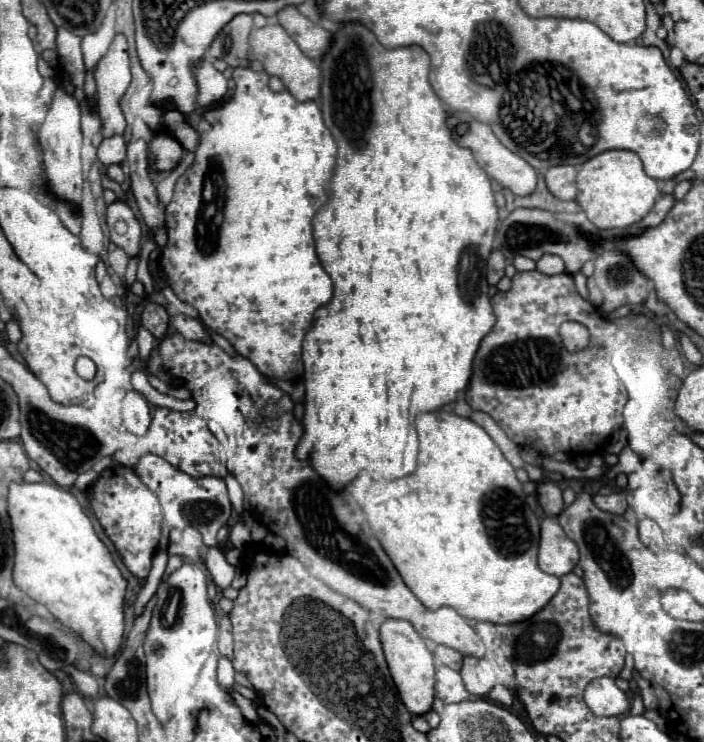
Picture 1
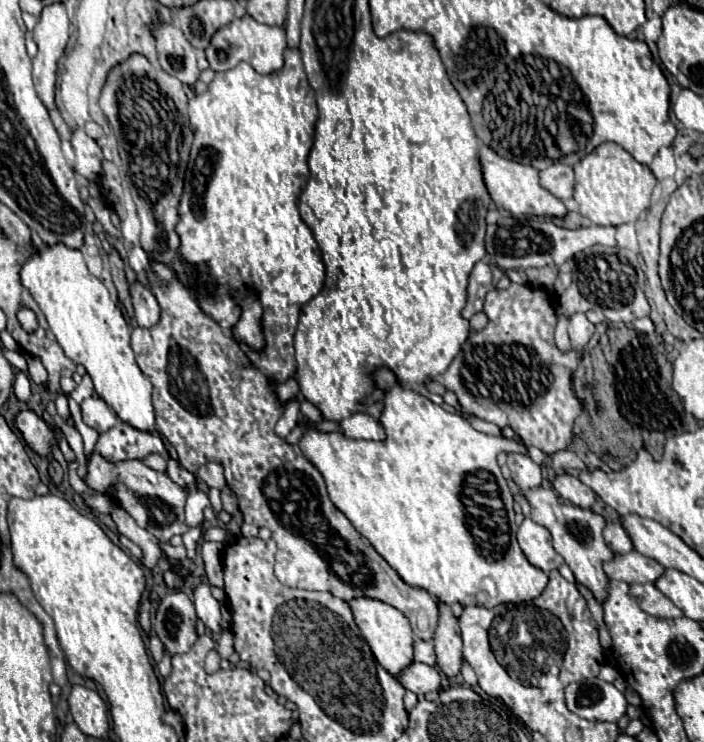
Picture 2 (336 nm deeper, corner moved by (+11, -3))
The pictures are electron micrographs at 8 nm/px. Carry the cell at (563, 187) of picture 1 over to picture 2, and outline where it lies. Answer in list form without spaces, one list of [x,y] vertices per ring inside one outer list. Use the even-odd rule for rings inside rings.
[[[561,162],[551,164],[541,172],[541,186],[559,200],[569,200],[573,196],[573,168]]]

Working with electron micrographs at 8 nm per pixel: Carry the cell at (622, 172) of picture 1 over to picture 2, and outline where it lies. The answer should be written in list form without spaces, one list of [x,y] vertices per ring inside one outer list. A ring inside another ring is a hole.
[[[605,142],[597,146],[591,154],[587,154],[579,164],[575,164],[575,202],[579,204],[579,212],[589,218],[593,224],[599,226],[619,226],[627,222],[635,222],[637,216],[649,208],[651,204],[651,194],[655,188],[657,180],[651,174],[651,170],[643,164],[639,164],[629,152],[625,152],[621,146],[613,142]]]

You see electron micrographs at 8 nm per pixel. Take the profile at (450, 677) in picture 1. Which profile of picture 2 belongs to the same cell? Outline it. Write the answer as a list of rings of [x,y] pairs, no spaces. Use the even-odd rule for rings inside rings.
[[[413,662],[411,666],[407,666],[397,680],[411,692],[415,692],[417,696],[423,696],[427,692],[437,692],[441,690],[441,674],[437,668],[421,664],[421,662]]]

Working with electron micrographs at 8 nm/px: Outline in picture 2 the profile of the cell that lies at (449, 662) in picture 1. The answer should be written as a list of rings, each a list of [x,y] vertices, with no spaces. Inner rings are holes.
[[[415,640],[415,662],[423,662],[423,664],[429,664],[429,666],[437,664],[435,648],[433,648],[431,642]]]

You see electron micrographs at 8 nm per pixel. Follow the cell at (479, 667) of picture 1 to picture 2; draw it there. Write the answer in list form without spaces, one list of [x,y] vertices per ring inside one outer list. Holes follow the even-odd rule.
[[[439,604],[439,626],[433,638],[433,646],[437,652],[437,666],[447,676],[457,676],[463,666],[463,644],[459,624],[451,614],[447,604]]]

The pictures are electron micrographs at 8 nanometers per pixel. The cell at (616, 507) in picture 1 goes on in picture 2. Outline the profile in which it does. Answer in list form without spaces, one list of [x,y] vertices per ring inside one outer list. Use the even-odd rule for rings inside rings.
[[[561,474],[561,476],[555,478],[553,486],[555,486],[555,490],[559,492],[561,498],[573,502],[575,506],[591,508],[595,504],[595,492],[591,488],[587,488],[585,484],[581,484],[579,478],[575,478],[575,476]]]

